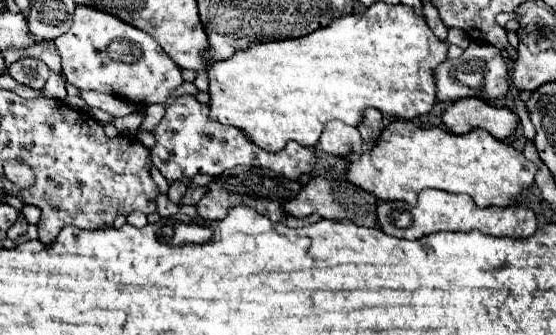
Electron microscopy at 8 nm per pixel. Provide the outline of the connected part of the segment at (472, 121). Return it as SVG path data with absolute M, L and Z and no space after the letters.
M459 99L441 117L451 133L469 133L471 129L485 129L497 139L507 139L517 129L517 115L507 107L495 107L481 99Z

